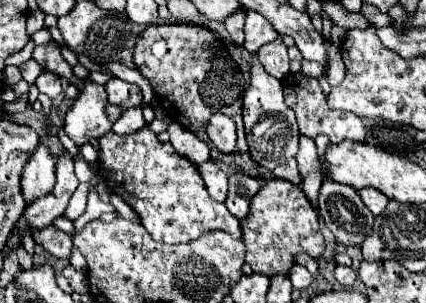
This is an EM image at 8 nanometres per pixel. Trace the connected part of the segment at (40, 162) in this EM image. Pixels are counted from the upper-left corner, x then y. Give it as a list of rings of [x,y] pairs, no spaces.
[[[39,143],[21,173],[21,189],[23,189],[25,201],[39,199],[41,195],[45,195],[45,191],[51,191],[53,183],[55,183],[53,153],[49,151],[49,147]]]

